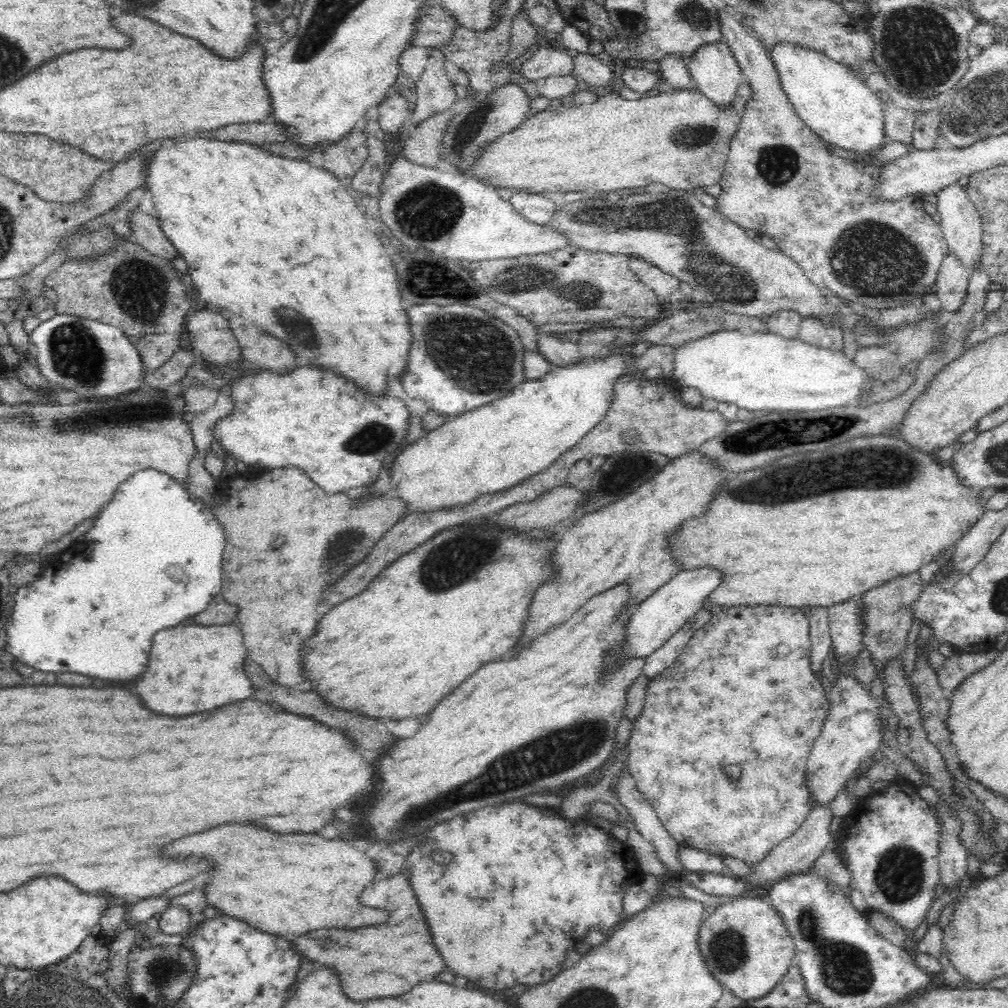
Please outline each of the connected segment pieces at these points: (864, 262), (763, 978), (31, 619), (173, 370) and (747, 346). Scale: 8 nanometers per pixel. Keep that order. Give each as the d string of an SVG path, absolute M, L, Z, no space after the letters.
M723 9L718 10L718 15L722 40L729 44L742 75L748 78L752 100L746 103L738 132L730 142L720 180L723 191L714 209L750 234L772 237L780 252L793 258L810 281L826 286L833 295L857 307L873 305L881 309L892 304L906 306L912 304L914 298L936 293L941 260L944 260L949 246L941 226L922 208L923 195L910 194L900 200L884 200L875 196L873 188L879 181L883 166L864 164L863 160L852 161L830 153L827 148L831 144L808 128L798 116L781 87L772 55L761 41L748 33L748 28L738 16L728 14Z
M747 895L725 899L700 926L698 945L708 971L743 1001L766 996L794 964L795 944L772 903Z
M148 468L132 474L128 482L120 484L116 490L112 502L104 506L94 526L84 534L82 542L74 544L62 554L58 554L50 566L44 570L42 578L34 582L32 586L18 588L14 601L11 603L11 618L3 631L5 638L5 650L10 652L17 662L32 666L42 672L78 672L86 676L96 676L102 680L132 680L146 672L150 658L152 638L160 630L164 630L182 622L188 622L188 618L202 612L209 602L221 592L223 550L225 549L226 537L223 526L219 523L208 504L204 504L200 498L192 496L192 489L180 486L171 476L159 470Z
M178 347L176 352L154 372L145 371L143 382L148 388L165 391L170 384L180 382L186 372L195 364L196 356L192 354L194 349Z
M722 330L704 338L692 340L674 350L674 372L671 380L682 387L694 387L704 399L720 403L734 403L750 412L816 412L856 405L868 382L874 382L870 373L844 355L844 351L808 344L800 337L784 338L772 332L742 334L736 330Z

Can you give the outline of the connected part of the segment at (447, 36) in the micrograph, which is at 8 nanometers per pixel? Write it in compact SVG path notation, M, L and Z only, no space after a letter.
M426 4L420 10L420 16L416 22L416 32L414 32L414 38L410 44L442 49L454 38L456 28L460 27L460 23L456 21L450 11L444 9L444 5Z

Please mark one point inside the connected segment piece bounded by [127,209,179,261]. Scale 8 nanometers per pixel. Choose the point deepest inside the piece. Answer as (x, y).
(145, 230)

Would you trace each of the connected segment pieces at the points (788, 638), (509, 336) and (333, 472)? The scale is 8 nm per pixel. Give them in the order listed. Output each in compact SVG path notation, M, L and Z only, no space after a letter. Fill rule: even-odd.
M778 605L729 606L722 608L718 614L712 612L712 618L694 632L672 666L651 678L644 708L630 732L626 766L636 782L638 791L652 804L660 822L678 844L696 850L704 850L710 854L738 858L750 866L754 866L754 864L762 862L772 852L772 848L776 848L778 844L782 844L784 840L792 836L815 808L814 797L810 793L810 787L806 785L806 765L815 740L820 736L824 721L828 716L829 700L826 699L822 681L812 671L811 652L809 620L804 608ZM738 766L742 768L742 776ZM720 768L724 768L724 773L730 778L720 776Z
M417 304L408 308L412 328L411 349L404 374L399 378L406 394L412 399L426 401L430 409L441 415L459 416L466 411L503 398L527 378L523 373L525 346L519 334L502 320L498 320L475 306L465 304Z
M308 366L296 368L284 376L262 372L256 376L240 377L234 383L232 398L236 412L218 420L212 432L226 454L248 465L260 466L262 470L298 467L330 495L360 491L376 482L380 478L380 470L384 470L386 458L402 448L411 422L410 411L400 398L390 393L368 396L352 380Z

